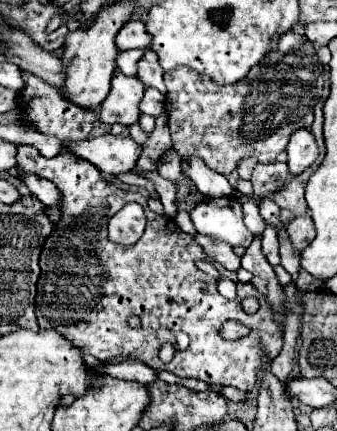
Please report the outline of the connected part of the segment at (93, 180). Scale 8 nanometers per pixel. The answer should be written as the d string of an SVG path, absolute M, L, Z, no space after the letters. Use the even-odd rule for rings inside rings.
M21 145L17 163L21 171L37 173L55 183L61 193L61 219L45 239L39 257L41 275L37 281L35 311L41 329L57 331L63 339L101 363L123 355L155 371L201 379L209 385L231 385L239 391L251 391L257 385L265 357L273 361L283 345L283 331L275 323L265 297L255 315L245 315L241 301L221 297L213 289L213 281L207 281L207 275L195 265L197 259L213 261L201 245L183 233L171 217L149 211L147 199L141 193L123 191L107 183L89 161L67 155L67 151L47 159L35 147ZM131 201L143 207L147 229L137 243L121 247L107 239L107 223ZM131 315L141 319L139 327L129 327ZM229 319L241 321L251 333L237 341L219 339L219 329ZM179 331L187 333L191 343L187 351L175 349L171 363L163 363L159 349L167 341L177 345L175 333Z

